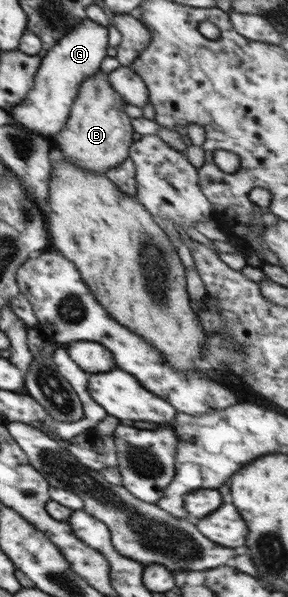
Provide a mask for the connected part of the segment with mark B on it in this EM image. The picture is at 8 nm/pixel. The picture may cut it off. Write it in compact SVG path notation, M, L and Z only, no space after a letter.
M98 70L84 79L72 103L68 120L54 138L66 160L92 172L106 172L122 164L129 157L135 131L131 118L124 110L125 104L122 96L109 83L108 74Z

